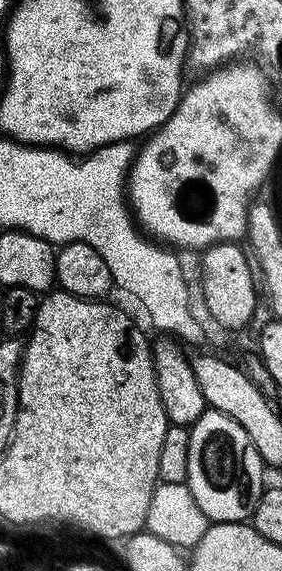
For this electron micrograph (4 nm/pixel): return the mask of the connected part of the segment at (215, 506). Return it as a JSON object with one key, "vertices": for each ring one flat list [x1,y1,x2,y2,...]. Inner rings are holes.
{"vertices":[[205,410,188,428,188,433,190,470,186,483,206,518,217,524,247,521,266,487,266,465,258,450,254,450,250,434,234,418,215,410]]}

